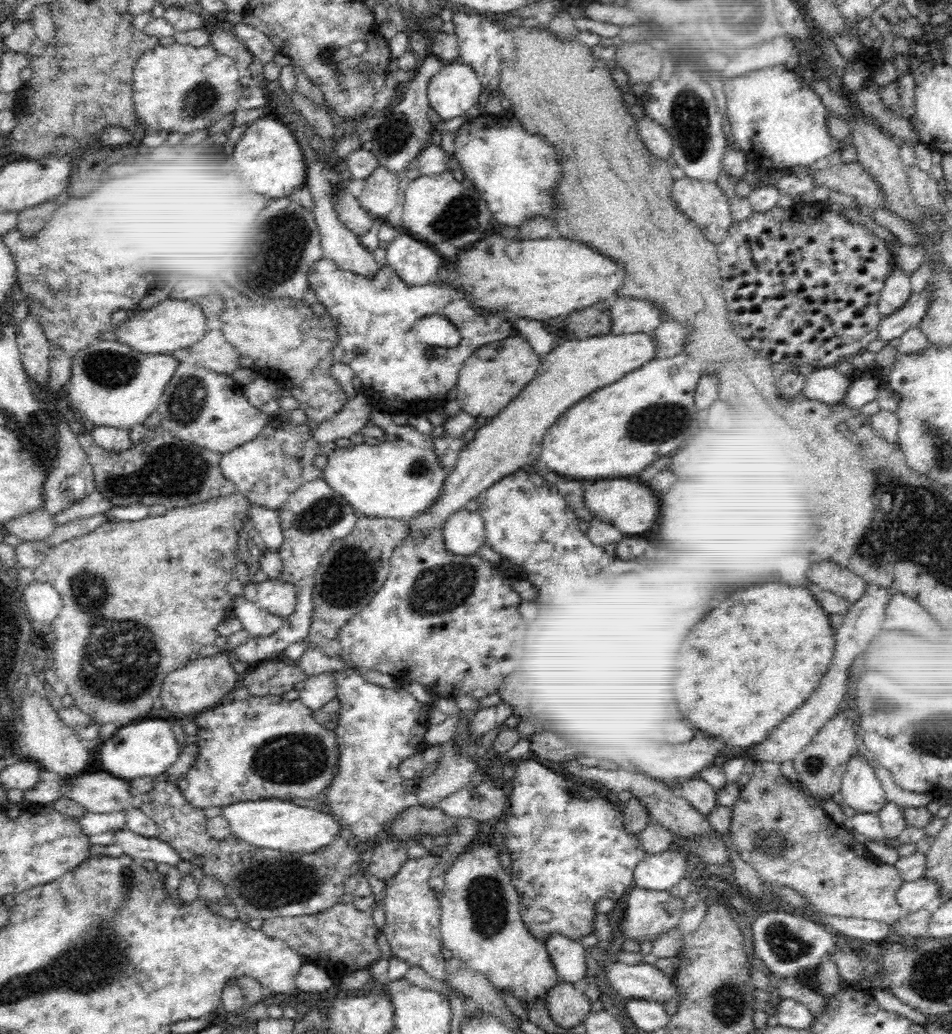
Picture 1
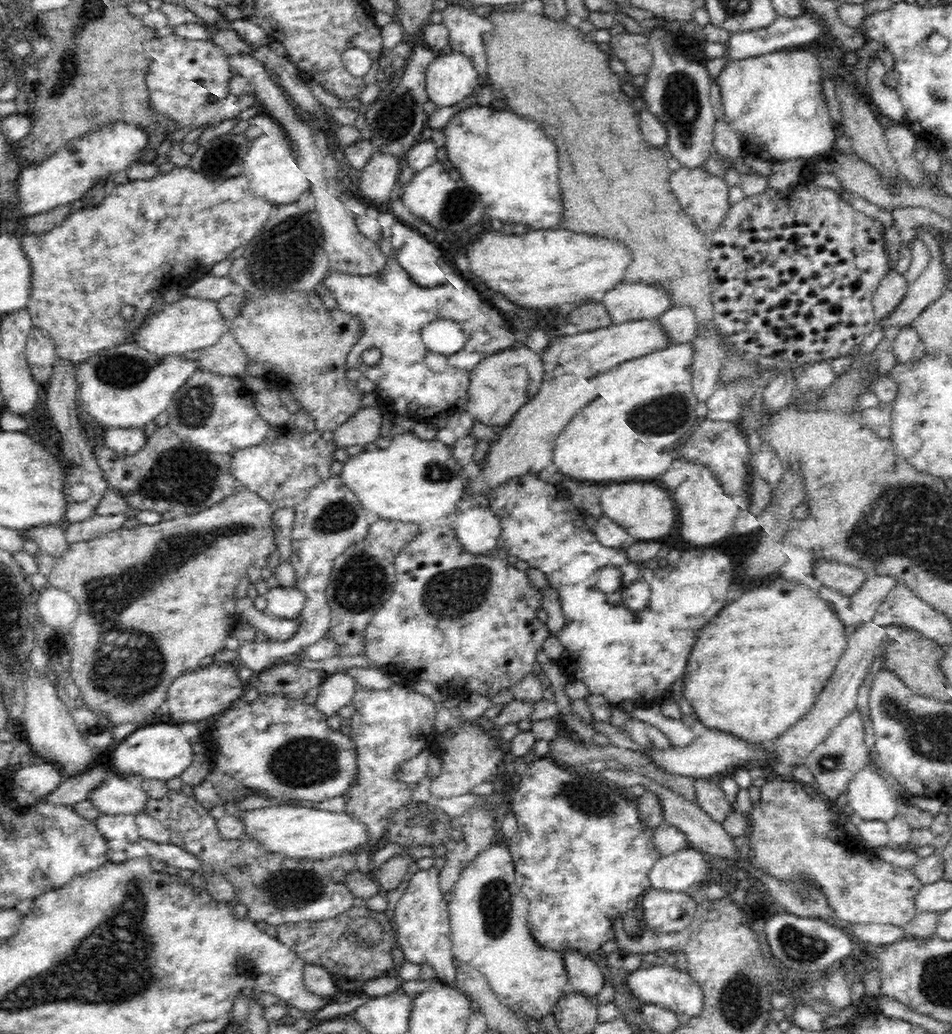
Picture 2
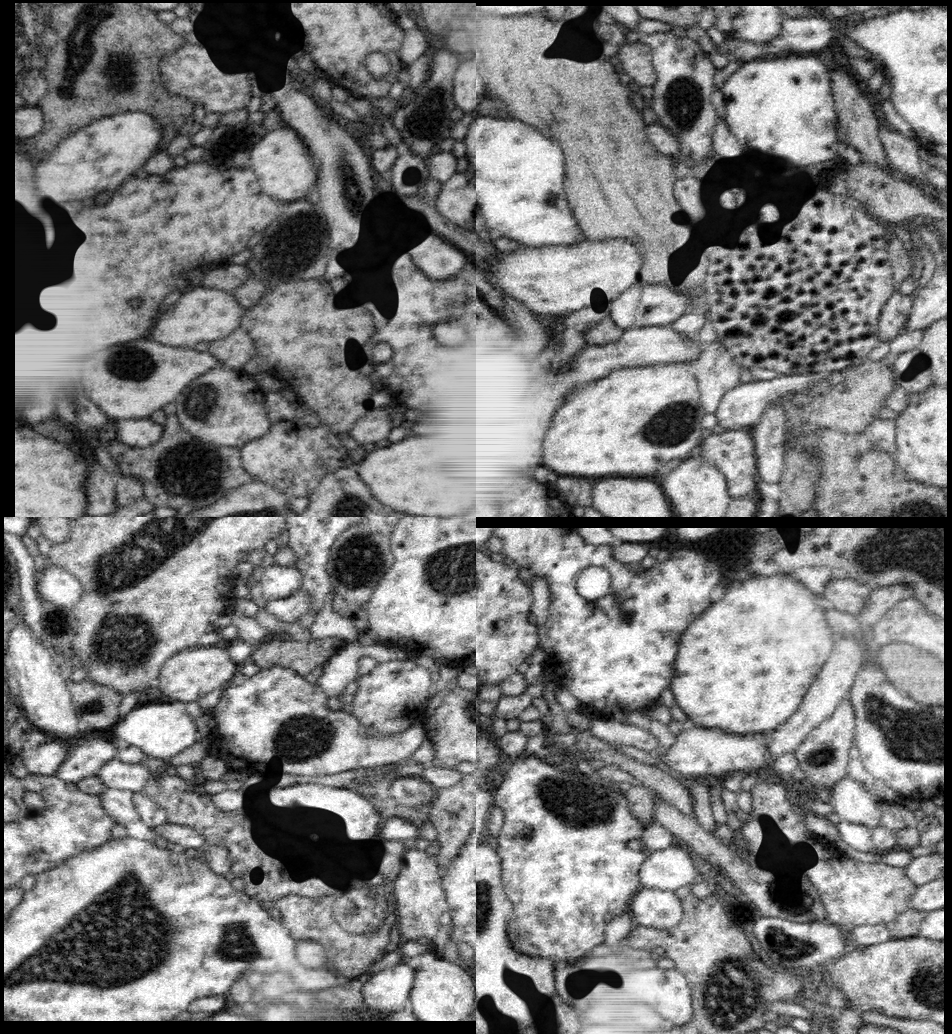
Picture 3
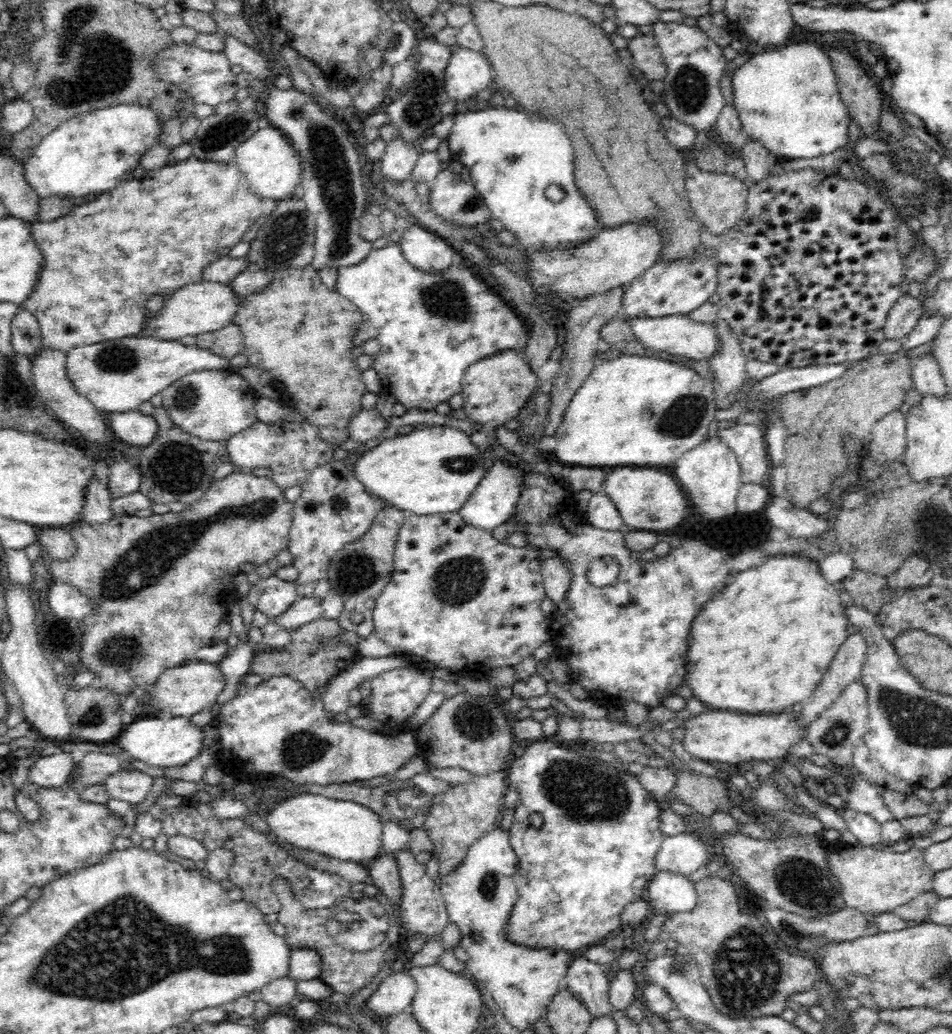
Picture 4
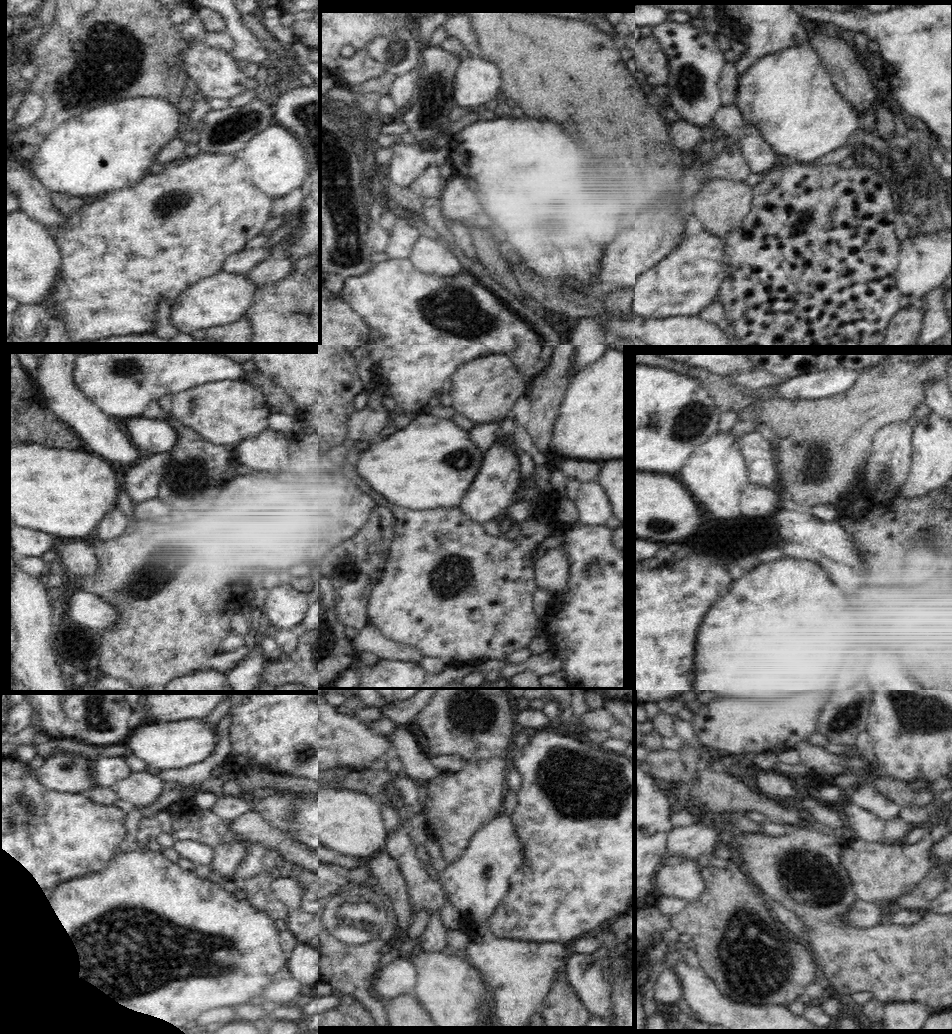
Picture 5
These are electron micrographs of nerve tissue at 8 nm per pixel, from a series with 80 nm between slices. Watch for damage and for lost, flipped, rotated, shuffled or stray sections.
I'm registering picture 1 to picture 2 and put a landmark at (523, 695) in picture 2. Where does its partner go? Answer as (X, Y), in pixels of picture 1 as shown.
(515, 689)

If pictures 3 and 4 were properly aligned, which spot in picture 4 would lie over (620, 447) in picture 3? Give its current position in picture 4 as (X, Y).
(626, 441)

